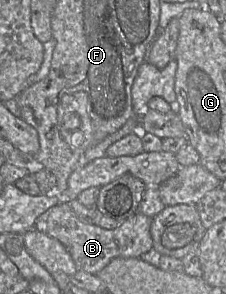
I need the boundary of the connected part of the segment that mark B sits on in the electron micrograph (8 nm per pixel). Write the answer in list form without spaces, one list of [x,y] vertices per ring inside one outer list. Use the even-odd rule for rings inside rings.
[[[61,201],[41,214],[35,227],[38,231],[57,239],[63,244],[78,270],[98,275],[114,258],[141,258],[153,248],[150,234],[152,218],[139,212],[120,223],[112,230],[80,221],[70,209],[67,201]]]

